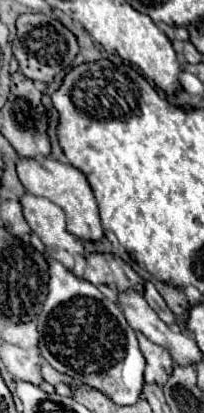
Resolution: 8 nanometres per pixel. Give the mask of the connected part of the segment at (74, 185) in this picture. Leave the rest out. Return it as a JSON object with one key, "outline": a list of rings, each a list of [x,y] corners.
{"outline":[[[39,156],[39,158],[19,160],[17,174],[19,174],[21,184],[27,188],[27,192],[49,198],[53,204],[57,204],[65,212],[69,234],[77,236],[81,242],[99,242],[105,236],[101,220],[99,220],[99,210],[97,210],[93,190],[91,190],[87,178],[77,168],[73,168],[71,164],[61,164],[53,158]]]}

